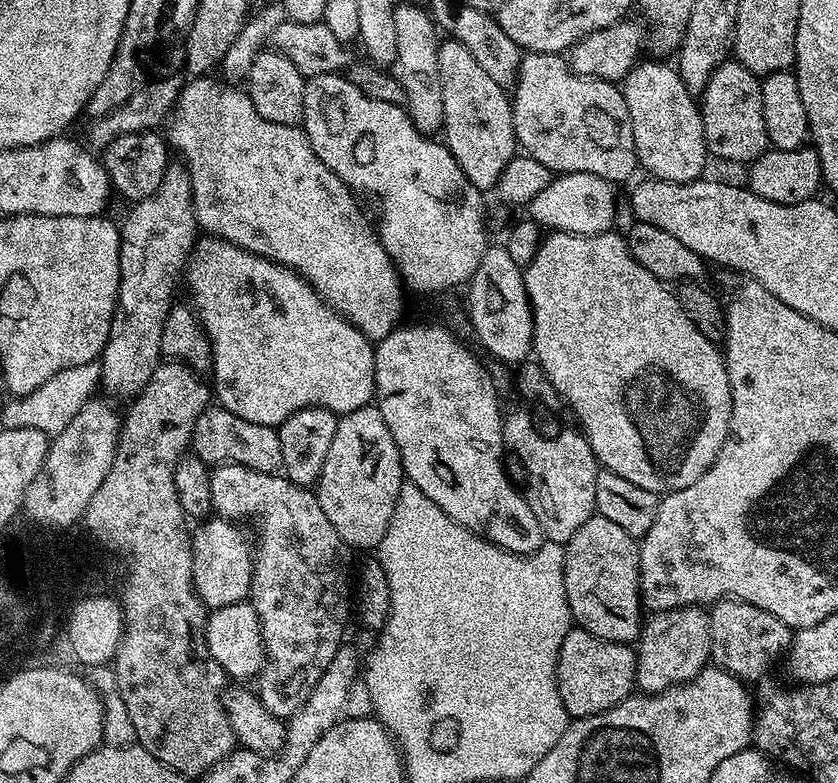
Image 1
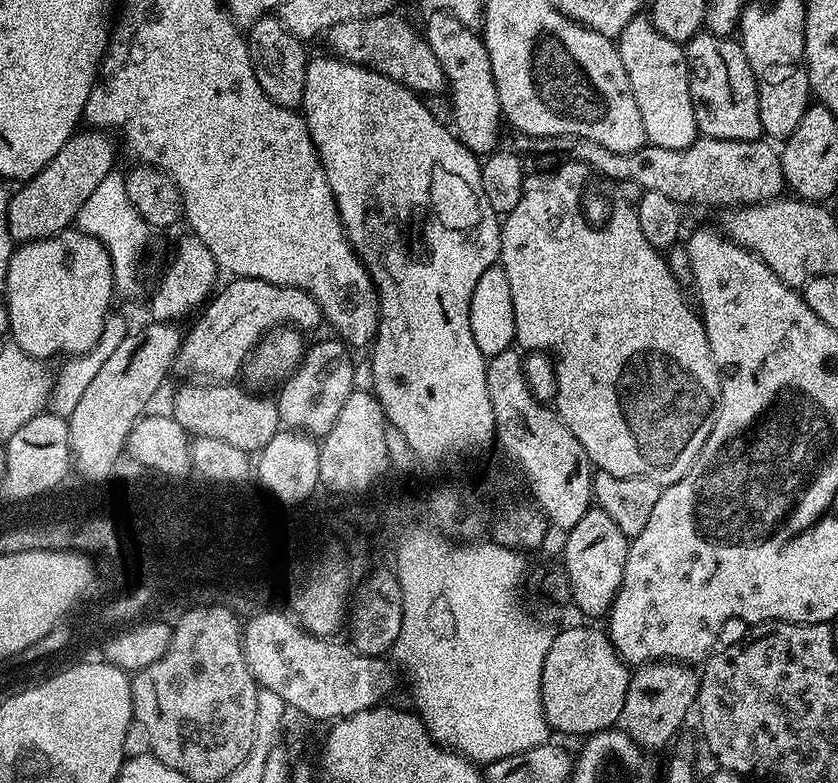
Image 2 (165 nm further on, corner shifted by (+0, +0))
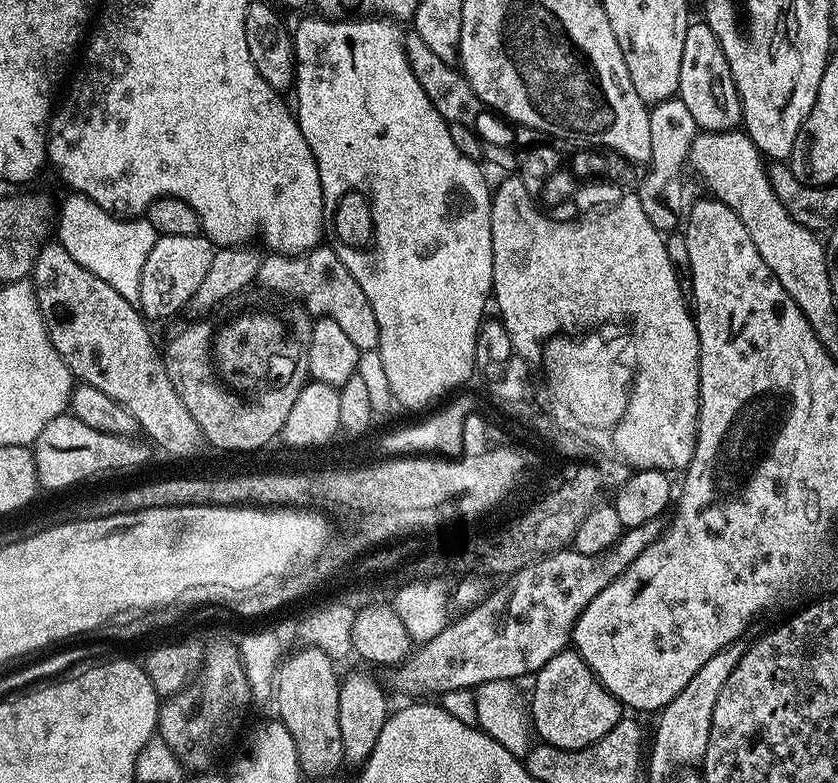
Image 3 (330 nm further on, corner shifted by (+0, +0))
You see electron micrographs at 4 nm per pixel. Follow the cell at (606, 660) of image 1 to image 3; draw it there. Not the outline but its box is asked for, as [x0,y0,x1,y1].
[530,650,622,752]

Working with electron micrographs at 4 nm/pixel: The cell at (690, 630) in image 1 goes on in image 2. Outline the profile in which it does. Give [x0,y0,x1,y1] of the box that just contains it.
[622,660,700,754]

